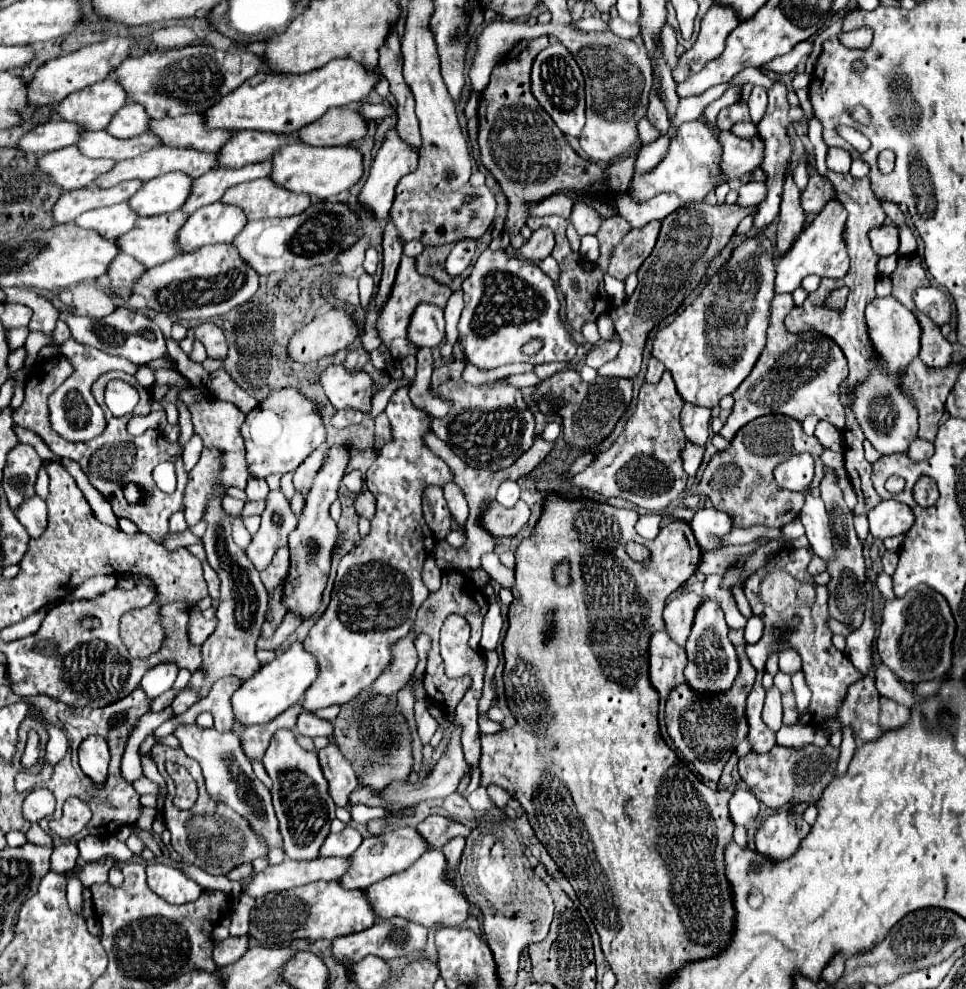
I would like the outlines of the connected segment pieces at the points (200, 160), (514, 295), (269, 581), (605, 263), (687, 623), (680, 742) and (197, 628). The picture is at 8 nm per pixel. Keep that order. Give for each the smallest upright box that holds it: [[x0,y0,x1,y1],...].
[[93,145,215,189],[459,249,577,369],[261,547,289,595],[597,215,633,273],[663,593,701,647],[665,631,757,781],[189,607,217,645]]

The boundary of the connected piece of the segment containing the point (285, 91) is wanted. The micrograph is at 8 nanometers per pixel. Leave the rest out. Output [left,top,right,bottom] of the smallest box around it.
[203,59,377,135]

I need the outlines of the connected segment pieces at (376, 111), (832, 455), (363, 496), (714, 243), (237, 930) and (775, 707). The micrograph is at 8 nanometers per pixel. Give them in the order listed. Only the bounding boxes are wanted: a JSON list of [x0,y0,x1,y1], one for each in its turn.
[[357,101,395,119],[821,448,844,470],[355,491,375,521],[597,203,755,377],[230,895,255,937],[763,687,783,731]]

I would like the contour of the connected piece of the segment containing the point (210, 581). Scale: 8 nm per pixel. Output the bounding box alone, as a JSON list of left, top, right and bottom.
[203,565,219,601]

